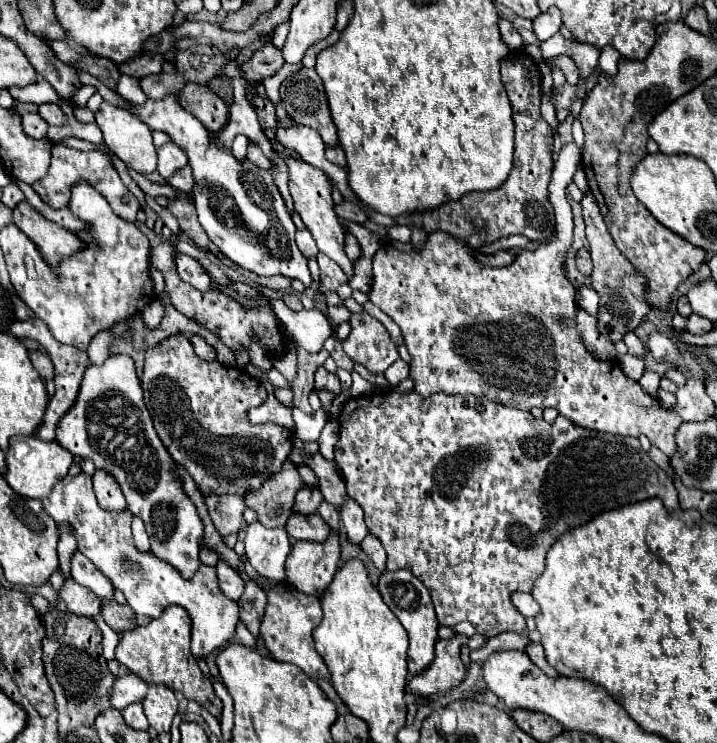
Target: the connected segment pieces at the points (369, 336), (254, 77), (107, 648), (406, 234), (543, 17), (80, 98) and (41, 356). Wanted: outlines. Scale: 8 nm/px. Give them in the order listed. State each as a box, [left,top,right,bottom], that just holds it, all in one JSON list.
[[343,311,399,375],[243,43,283,87],[93,615,119,661],[387,227,411,243],[533,7,563,41],[67,85,97,107],[29,351,55,381]]

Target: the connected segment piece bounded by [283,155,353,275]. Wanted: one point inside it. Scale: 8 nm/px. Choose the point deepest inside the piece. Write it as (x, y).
(310, 187)

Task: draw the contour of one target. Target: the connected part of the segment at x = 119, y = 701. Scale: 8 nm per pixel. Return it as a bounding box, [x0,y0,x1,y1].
[111,671,147,709]

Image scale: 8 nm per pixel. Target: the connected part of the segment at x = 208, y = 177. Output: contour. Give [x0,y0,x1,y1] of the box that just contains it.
[127,95,313,287]

